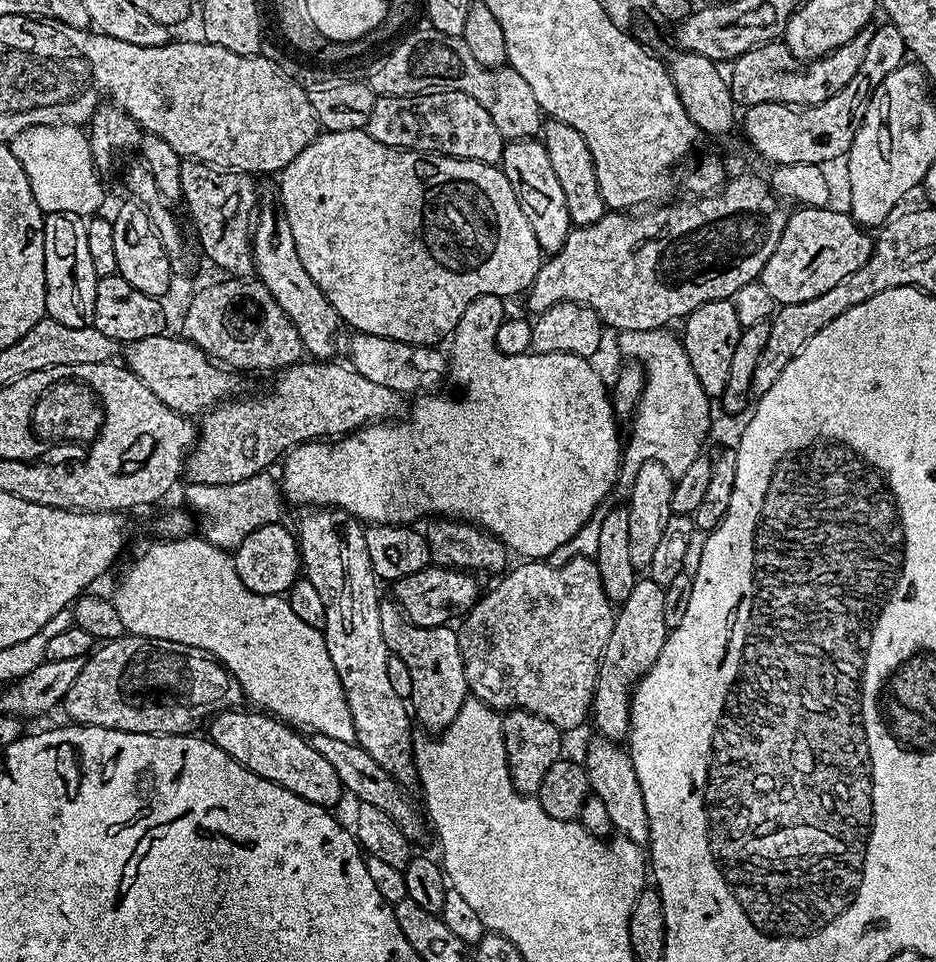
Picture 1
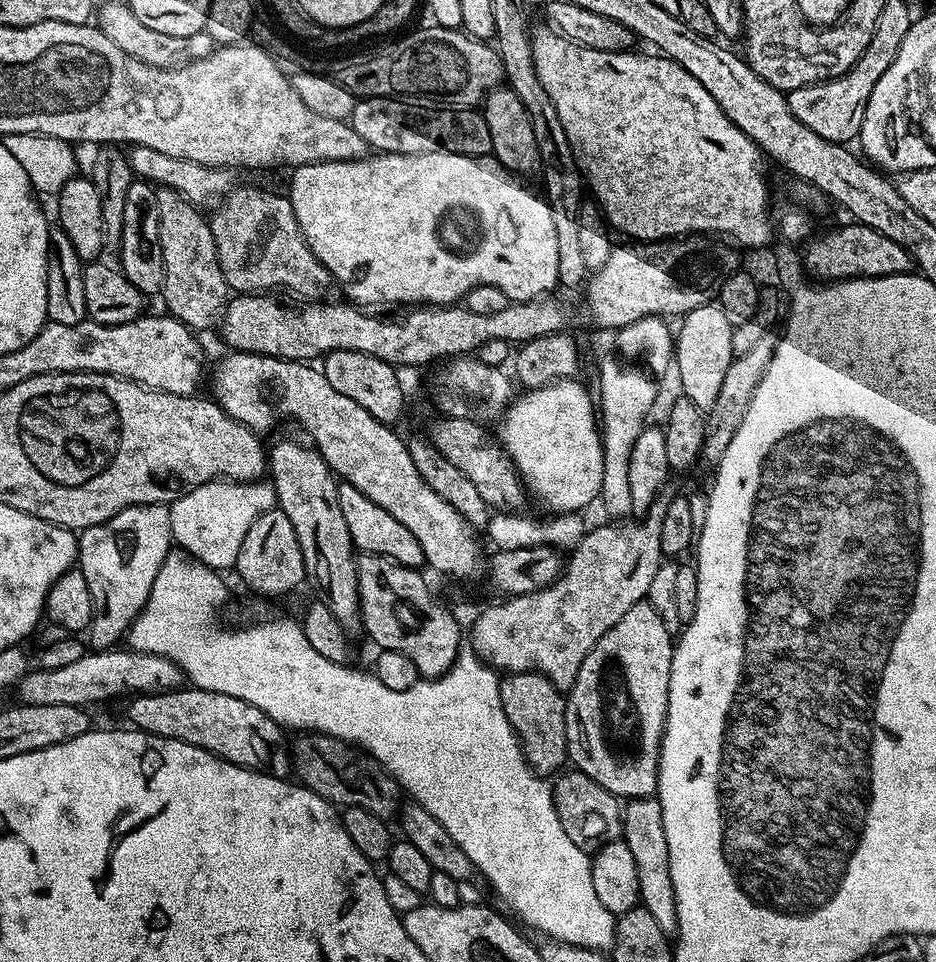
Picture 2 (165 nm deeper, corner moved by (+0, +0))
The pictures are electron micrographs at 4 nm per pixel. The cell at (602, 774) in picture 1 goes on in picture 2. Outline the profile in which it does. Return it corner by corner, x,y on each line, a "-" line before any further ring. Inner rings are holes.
659,799
630,800
622,808
622,838
634,854
634,866
638,870
640,904
650,910
662,930
672,934
678,926
674,882
670,880
670,850
666,850
666,830
662,824
662,806

